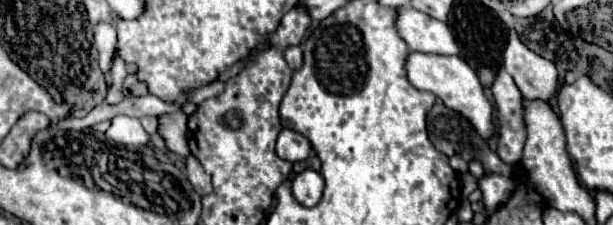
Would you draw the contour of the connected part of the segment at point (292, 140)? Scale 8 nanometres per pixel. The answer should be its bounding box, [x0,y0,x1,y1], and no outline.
[277,128,311,162]

